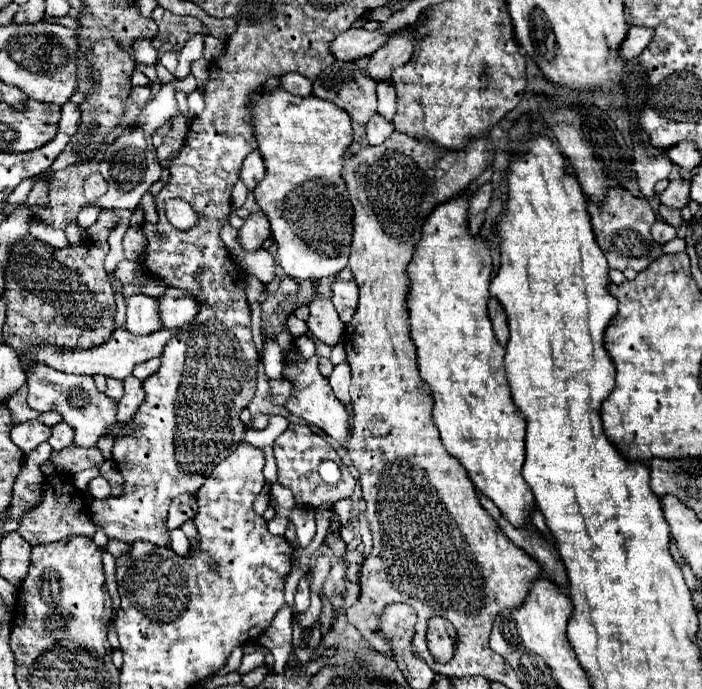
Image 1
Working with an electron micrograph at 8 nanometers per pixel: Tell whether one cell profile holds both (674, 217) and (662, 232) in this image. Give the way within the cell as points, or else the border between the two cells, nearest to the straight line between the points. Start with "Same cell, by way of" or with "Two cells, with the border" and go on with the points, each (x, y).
Two cells, with the border (658, 217), (662, 217), (668, 224), (671, 224), (672, 226), (674, 226), (674, 228), (676, 228)

